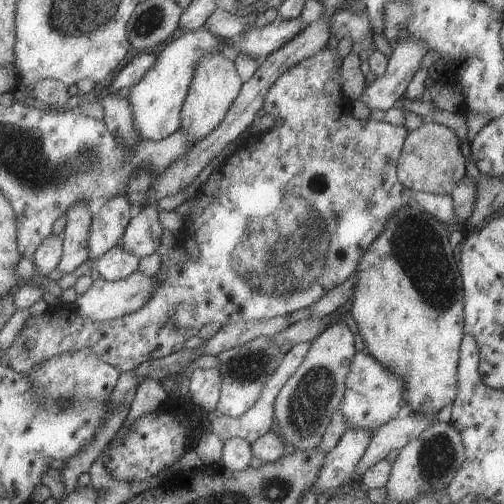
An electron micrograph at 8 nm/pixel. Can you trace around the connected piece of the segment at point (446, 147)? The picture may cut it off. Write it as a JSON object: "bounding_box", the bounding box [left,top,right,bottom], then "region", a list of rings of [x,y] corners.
{"bounding_box":[396,119,465,195],"region":[[[433,119],[407,133],[396,164],[396,178],[415,193],[450,195],[457,182],[465,176],[464,157],[459,151],[459,139],[453,129]]]}

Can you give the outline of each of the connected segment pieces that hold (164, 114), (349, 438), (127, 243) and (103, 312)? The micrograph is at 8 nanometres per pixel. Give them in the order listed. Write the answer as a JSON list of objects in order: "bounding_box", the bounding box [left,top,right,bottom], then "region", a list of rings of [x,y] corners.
[{"bounding_box":[129,28,230,141],"region":[[[198,28],[197,30],[187,31],[182,36],[175,38],[175,40],[169,39],[164,45],[156,50],[157,60],[153,62],[153,66],[149,68],[143,75],[143,78],[129,87],[129,106],[131,106],[131,112],[133,112],[133,128],[137,132],[137,136],[141,139],[147,139],[151,141],[158,141],[171,133],[174,133],[179,129],[179,114],[184,101],[187,96],[187,90],[189,90],[189,84],[191,84],[191,78],[193,78],[193,70],[197,66],[197,60],[205,54],[217,54],[219,52],[219,45],[224,41],[230,43],[229,40],[225,40],[221,36],[212,34],[204,28]]]},{"bounding_box":[313,428,373,494],"region":[[[348,428],[331,450],[325,453],[313,490],[334,494],[352,482],[353,470],[371,442],[373,432],[367,428]]]},{"bounding_box":[121,203,163,258],"region":[[[154,203],[133,211],[121,238],[121,248],[137,258],[161,251],[159,238],[163,230]]]},{"bounding_box":[72,270,155,322],"region":[[[135,270],[133,274],[129,274],[127,278],[122,278],[121,280],[107,281],[99,277],[96,281],[92,282],[85,292],[76,295],[72,306],[77,308],[77,314],[81,318],[87,318],[91,322],[117,320],[118,317],[125,317],[147,304],[149,296],[151,296],[151,292],[155,288],[155,281],[154,277],[149,276],[147,278],[139,270]]]}]

